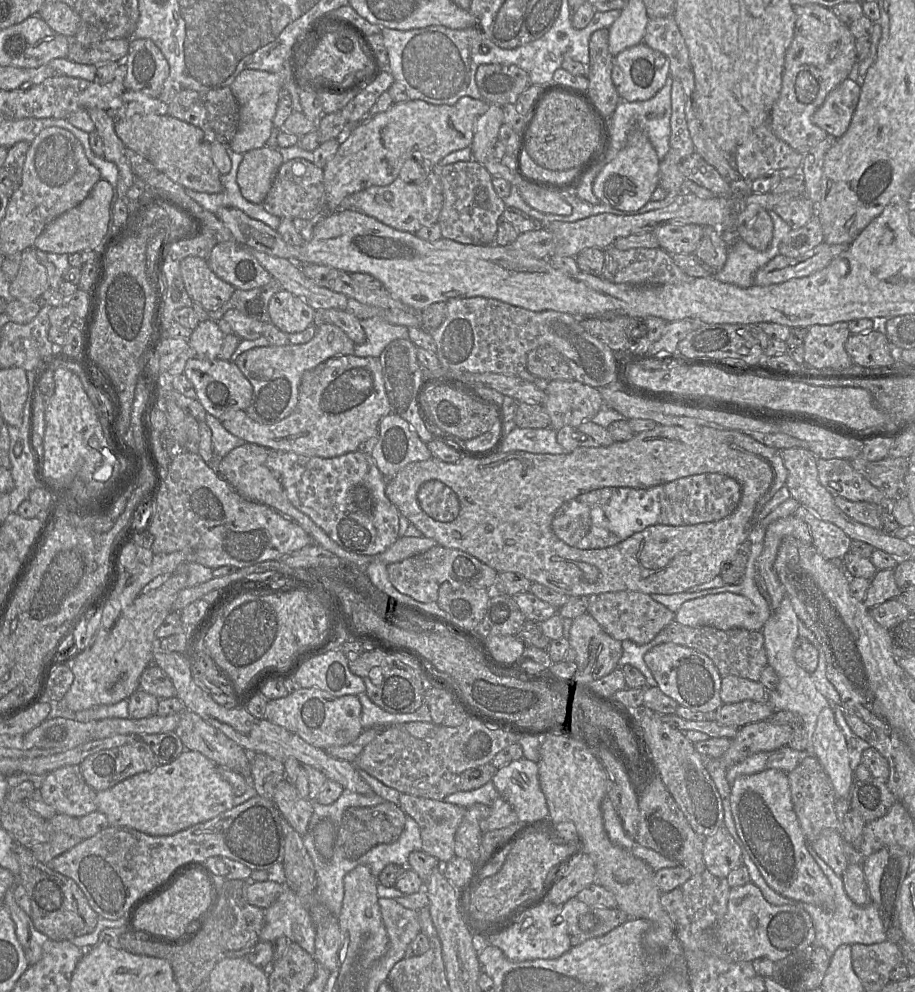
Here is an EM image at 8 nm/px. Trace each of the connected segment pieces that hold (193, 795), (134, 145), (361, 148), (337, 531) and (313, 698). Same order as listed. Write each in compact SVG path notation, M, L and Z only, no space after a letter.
M185 750L169 764L158 765L151 771L138 773L108 790L97 792L96 805L97 810L107 816L109 826L126 826L151 836L166 836L232 809L235 806L234 798L231 785L222 777L214 762L198 751Z
M135 114L115 121L114 127L126 148L145 157L173 182L197 192L222 192L221 173L212 160L210 143L200 128L169 114Z
M462 97L454 105L434 105L423 100L407 100L393 103L389 109L375 114L366 123L358 124L350 135L339 145L335 155L323 167L323 183L326 198L326 213L336 212L341 201L347 196L372 186L391 184L399 175L404 162L411 156L427 161L431 169L451 152L470 147L477 119L490 104L483 99Z
M269 450L266 466L280 481L294 507L307 515L343 549L358 555L378 556L399 538L400 512L386 496L387 479L379 471L372 455L354 451L332 458L321 458Z
M300 688L283 698L269 700L265 719L298 735L310 745L325 750L331 746L350 744L359 737L364 730L361 713L357 696L335 697L319 688Z

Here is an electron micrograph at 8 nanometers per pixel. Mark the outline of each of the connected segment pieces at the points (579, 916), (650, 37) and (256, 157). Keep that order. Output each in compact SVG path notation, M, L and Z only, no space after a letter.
M577 897L563 905L561 916L568 924L571 947L601 937L629 919L626 913L618 908L589 906Z
M673 15L649 18L643 43L669 59L671 77L679 78L679 72L690 68L689 51Z
M267 146L244 153L237 172L242 196L251 203L262 204L283 162L282 155Z

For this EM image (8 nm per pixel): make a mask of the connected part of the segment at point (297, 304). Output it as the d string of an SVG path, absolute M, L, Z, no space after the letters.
M282 289L270 299L268 312L274 326L292 334L302 332L313 324L315 310L300 297Z

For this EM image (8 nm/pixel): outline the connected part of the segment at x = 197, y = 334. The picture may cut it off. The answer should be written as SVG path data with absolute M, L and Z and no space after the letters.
M208 319L199 322L192 330L188 344L194 350L195 358L214 360L220 352L224 336L217 322Z

